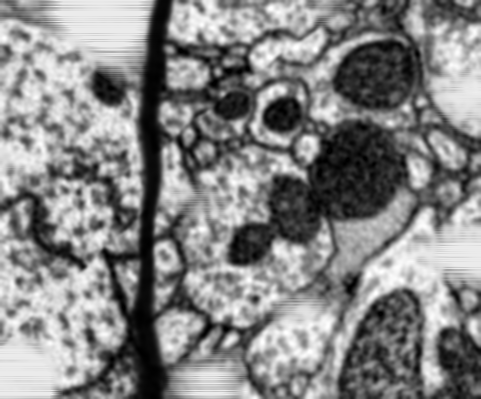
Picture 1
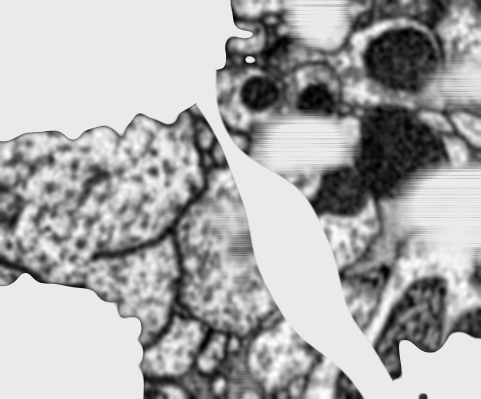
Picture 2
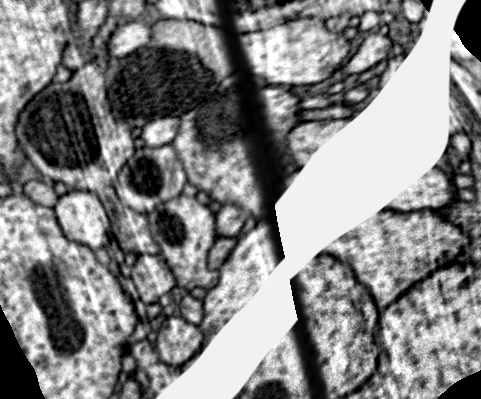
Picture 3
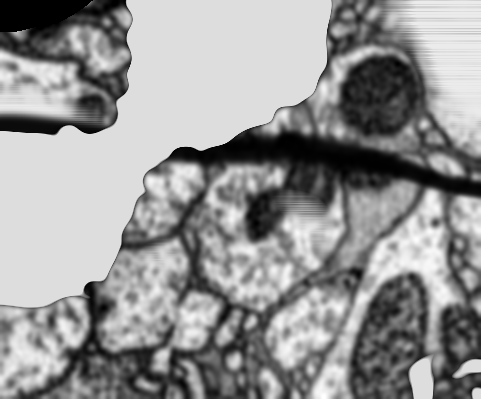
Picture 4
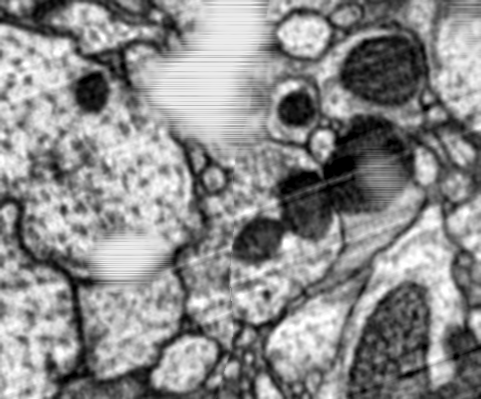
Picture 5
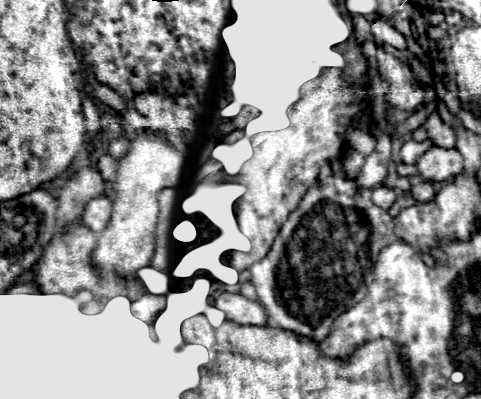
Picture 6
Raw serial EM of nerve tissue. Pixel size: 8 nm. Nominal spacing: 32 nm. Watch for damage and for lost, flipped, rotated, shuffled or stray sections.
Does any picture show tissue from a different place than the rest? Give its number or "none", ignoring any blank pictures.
6

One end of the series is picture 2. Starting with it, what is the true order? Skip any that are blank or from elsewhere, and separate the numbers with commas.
2, 4, 1, 5, 3

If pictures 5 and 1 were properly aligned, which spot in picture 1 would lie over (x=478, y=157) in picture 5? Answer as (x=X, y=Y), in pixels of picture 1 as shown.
(x=472, y=163)

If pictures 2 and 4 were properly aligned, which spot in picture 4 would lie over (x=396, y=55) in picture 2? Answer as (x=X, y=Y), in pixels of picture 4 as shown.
(x=377, y=87)

